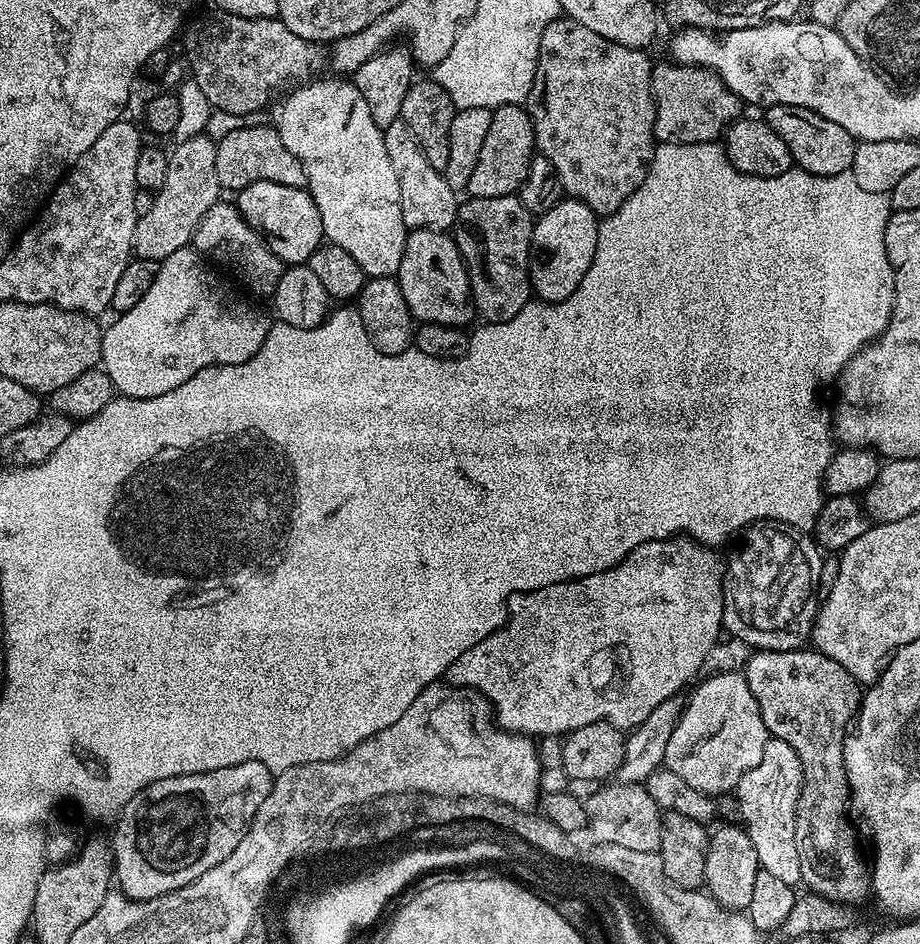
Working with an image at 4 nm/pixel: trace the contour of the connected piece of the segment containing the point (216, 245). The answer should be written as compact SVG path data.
M217 202L202 214L202 222L192 235L191 247L213 265L221 264L228 272L233 272L256 296L271 297L278 284L278 278L286 265L266 246L264 239L242 218L235 203Z

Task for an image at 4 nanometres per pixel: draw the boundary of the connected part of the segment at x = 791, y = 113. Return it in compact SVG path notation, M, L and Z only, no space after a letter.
M774 104L767 112L767 124L790 148L795 167L815 176L837 176L851 169L858 141L846 130L842 130L838 122L830 122L830 118L822 118L822 114L802 106Z

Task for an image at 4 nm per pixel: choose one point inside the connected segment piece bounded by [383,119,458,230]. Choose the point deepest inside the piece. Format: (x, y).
(426, 199)

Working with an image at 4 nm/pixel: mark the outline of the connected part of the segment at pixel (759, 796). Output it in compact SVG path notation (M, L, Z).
M769 738L762 762L746 770L746 774L742 774L734 789L735 803L740 806L742 827L750 834L754 850L758 850L761 869L793 886L801 883L796 841L796 811L803 781L802 762L798 762L798 754L794 754L790 742Z

